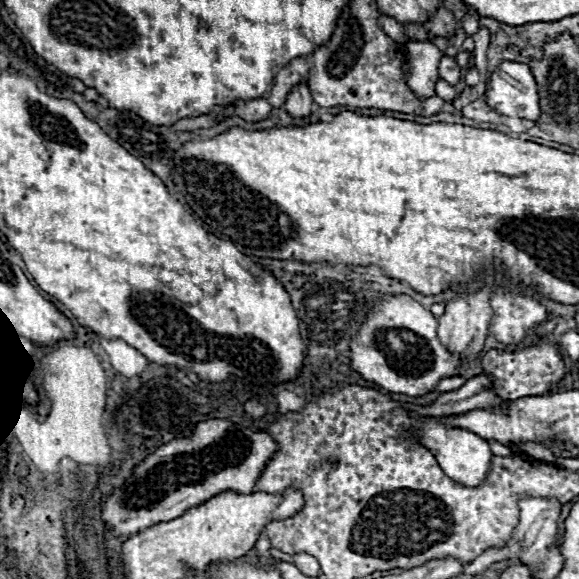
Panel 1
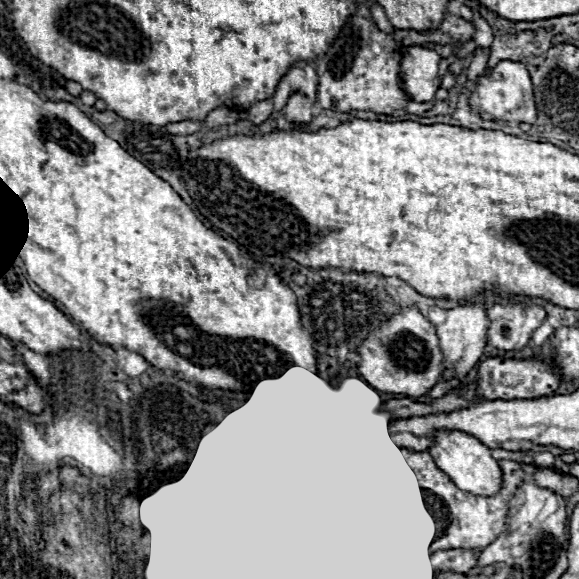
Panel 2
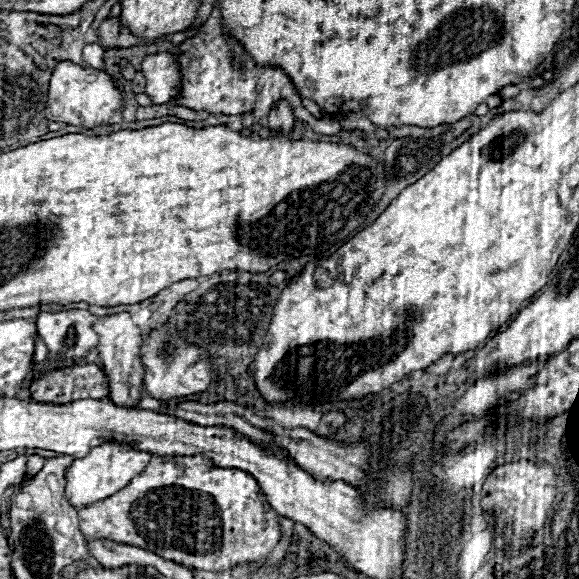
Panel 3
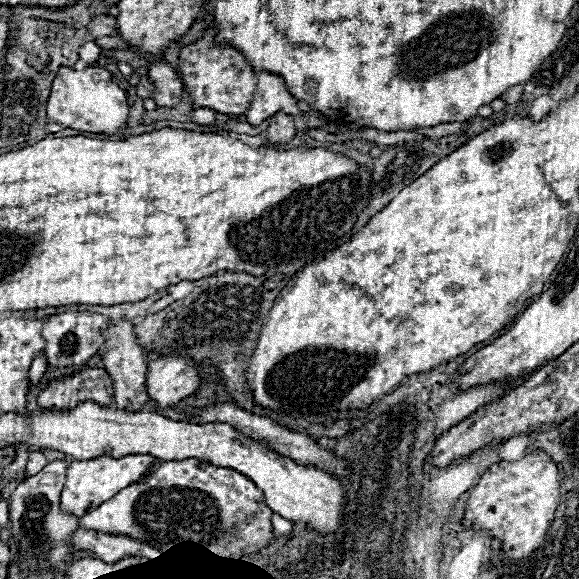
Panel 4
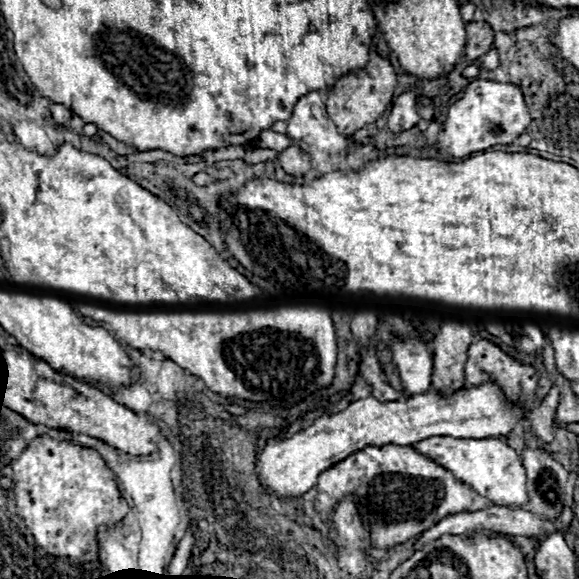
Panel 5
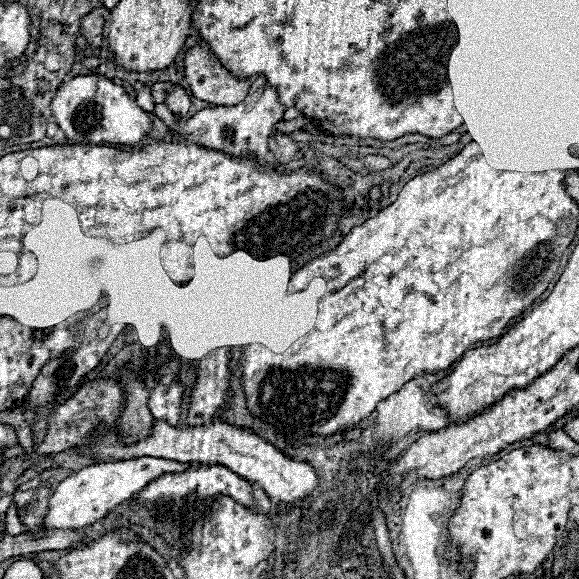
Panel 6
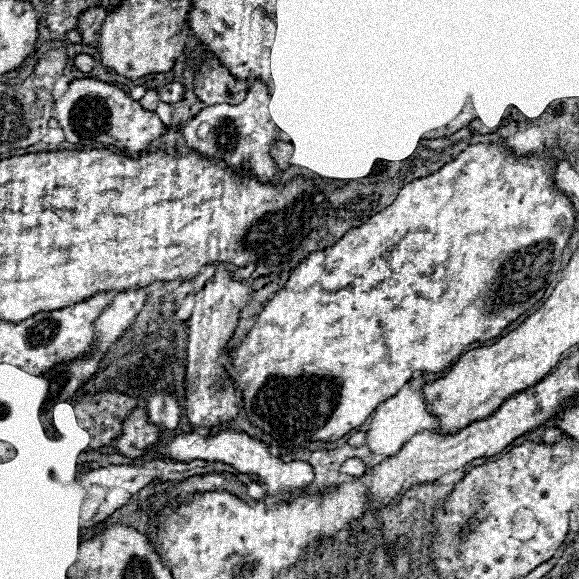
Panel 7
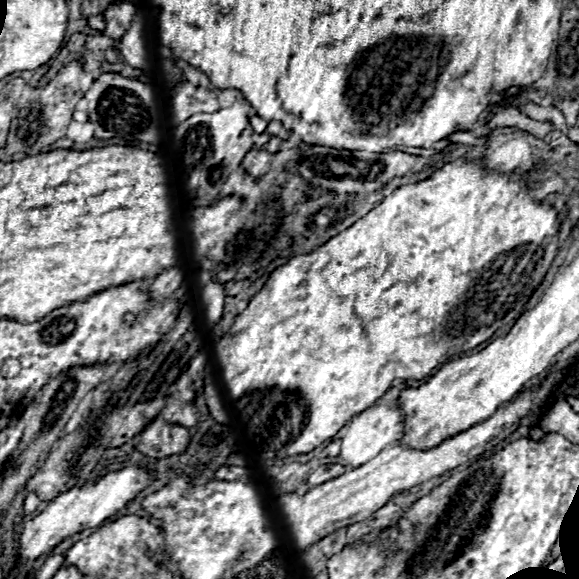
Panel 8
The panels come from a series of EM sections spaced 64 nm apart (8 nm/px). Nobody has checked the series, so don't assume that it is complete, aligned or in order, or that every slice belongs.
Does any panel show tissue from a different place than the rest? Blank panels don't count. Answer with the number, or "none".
none

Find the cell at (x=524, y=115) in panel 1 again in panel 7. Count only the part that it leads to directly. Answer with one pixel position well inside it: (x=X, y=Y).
(x=94, y=114)

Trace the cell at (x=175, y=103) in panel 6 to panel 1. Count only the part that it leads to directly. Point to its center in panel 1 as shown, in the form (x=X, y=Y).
(x=421, y=59)

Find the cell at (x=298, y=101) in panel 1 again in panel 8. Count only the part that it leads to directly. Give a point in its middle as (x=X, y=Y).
(x=258, y=162)

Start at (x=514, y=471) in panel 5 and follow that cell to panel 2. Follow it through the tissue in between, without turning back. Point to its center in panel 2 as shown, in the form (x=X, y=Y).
(x=469, y=465)

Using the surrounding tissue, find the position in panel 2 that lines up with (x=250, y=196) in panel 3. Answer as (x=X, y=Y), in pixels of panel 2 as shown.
(x=328, y=196)

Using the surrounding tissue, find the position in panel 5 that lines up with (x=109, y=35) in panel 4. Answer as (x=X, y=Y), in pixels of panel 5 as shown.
(x=468, y=46)

